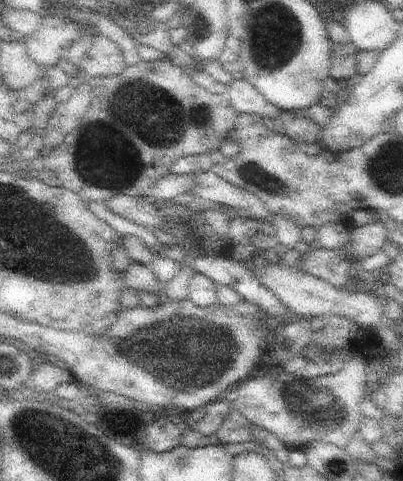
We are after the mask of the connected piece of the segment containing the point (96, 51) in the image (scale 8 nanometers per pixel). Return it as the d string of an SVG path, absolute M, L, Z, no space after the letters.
M96 34L93 45L81 59L79 67L84 75L93 78L116 76L127 66L124 54L116 42Z

